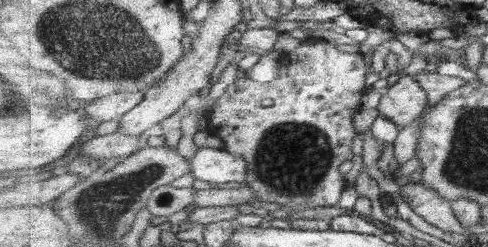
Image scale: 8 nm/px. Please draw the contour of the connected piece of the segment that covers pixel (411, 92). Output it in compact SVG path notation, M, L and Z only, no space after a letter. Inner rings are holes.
M401 76L399 80L389 89L384 90L380 98L377 109L379 115L384 115L387 119L394 121L401 129L414 123L419 119L430 105L428 93L419 85L416 76Z

